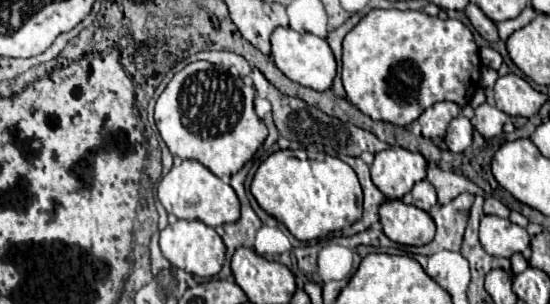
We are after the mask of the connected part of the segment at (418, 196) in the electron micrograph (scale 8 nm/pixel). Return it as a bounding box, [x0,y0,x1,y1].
[402,179,438,211]

